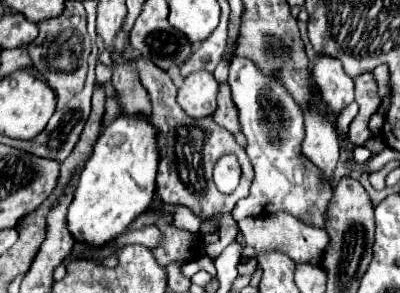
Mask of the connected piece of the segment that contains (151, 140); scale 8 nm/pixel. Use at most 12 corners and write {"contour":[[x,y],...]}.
{"contour":[[120,115],[80,171],[68,229],[108,243],[148,209],[148,119]]}

